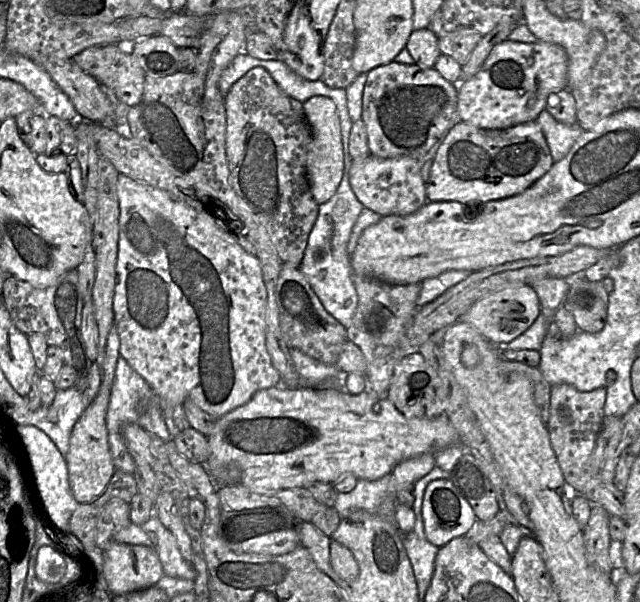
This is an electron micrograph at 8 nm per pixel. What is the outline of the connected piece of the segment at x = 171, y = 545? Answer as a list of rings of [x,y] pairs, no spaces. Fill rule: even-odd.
[[[153,514],[143,524],[137,525],[129,523],[126,527],[116,532],[112,536],[112,541],[127,544],[144,545],[154,549],[162,564],[165,576],[172,578],[184,578],[188,580],[193,580],[196,577],[193,564],[188,564],[182,557],[175,536],[161,523],[161,521],[155,514]]]

